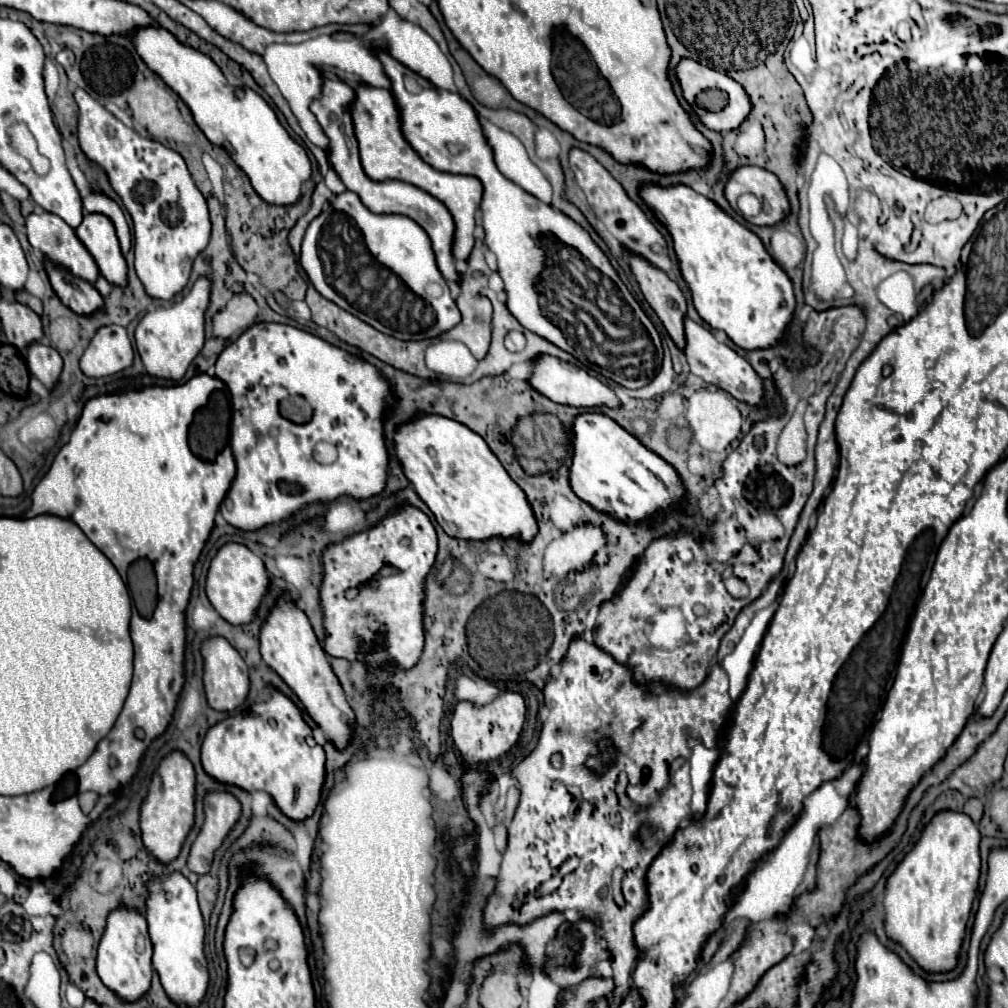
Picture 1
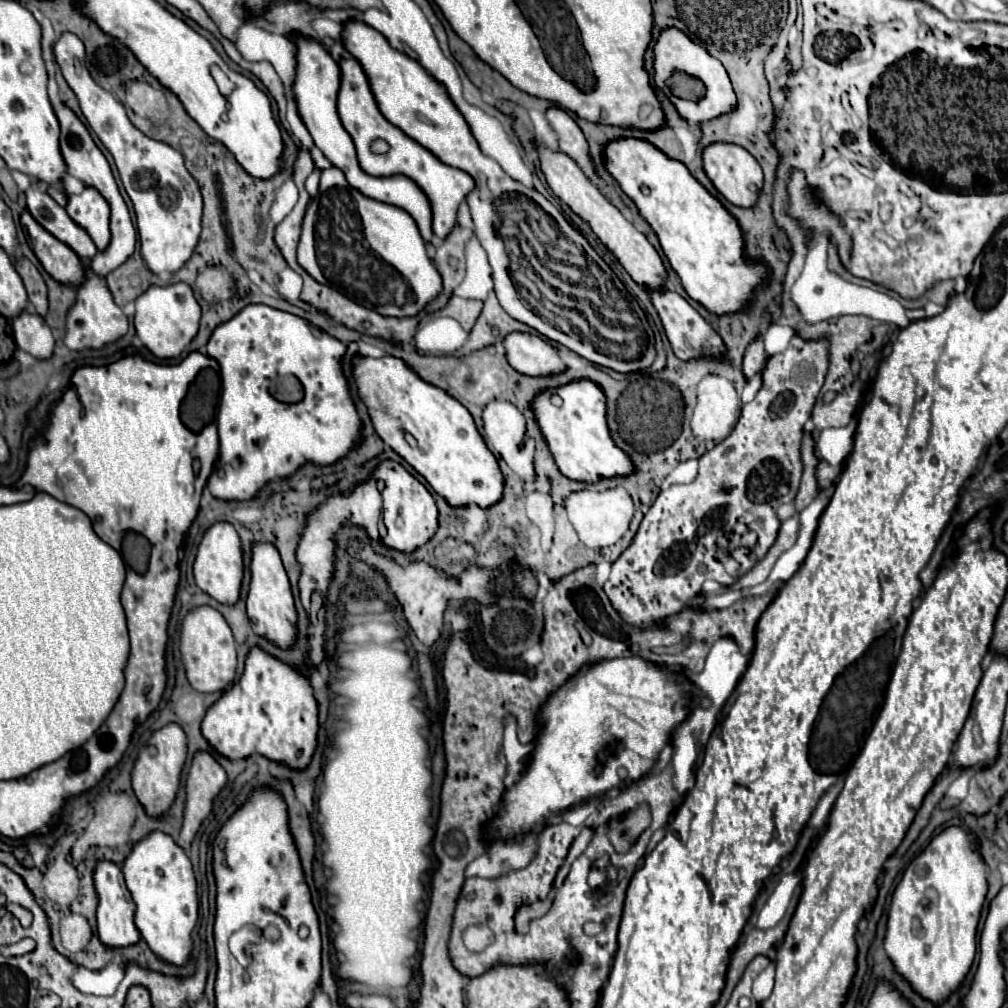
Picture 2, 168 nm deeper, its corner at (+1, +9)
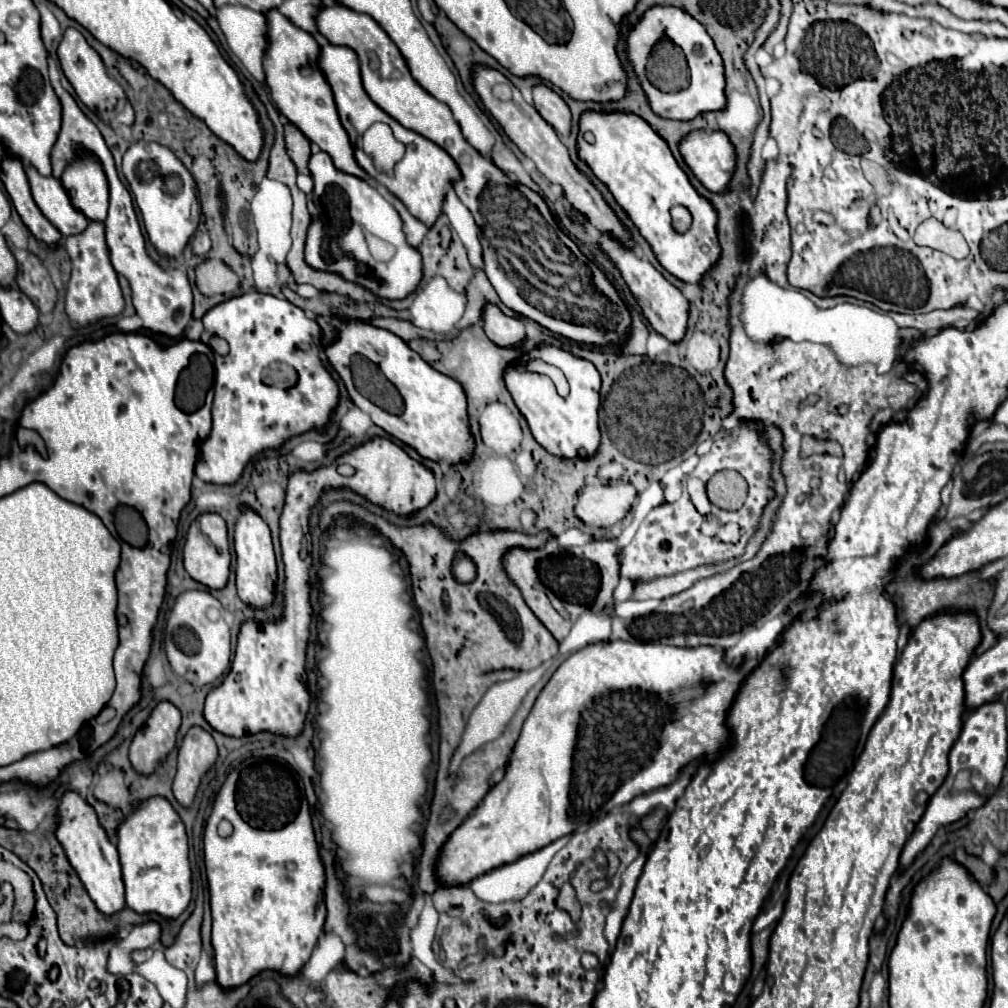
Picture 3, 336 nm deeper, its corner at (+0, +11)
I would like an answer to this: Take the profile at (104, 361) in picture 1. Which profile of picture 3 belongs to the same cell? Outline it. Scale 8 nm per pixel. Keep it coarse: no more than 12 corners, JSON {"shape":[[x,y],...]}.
{"shape":[[103,223],[67,237],[71,327],[121,315]]}

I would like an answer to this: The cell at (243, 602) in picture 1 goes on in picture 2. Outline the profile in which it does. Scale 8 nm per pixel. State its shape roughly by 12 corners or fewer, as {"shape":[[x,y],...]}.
{"shape":[[226,523],[206,529],[194,581],[218,603],[234,605],[242,549]]}

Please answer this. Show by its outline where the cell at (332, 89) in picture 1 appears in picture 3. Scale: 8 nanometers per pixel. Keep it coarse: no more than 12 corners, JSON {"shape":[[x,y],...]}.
{"shape":[[277,9],[263,69],[273,103],[339,171],[355,161],[321,47]]}

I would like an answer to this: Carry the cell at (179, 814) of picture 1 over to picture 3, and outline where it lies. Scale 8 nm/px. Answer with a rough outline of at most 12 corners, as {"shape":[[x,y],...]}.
{"shape":[[159,703],[129,747],[135,771],[155,771],[175,749],[181,715]]}

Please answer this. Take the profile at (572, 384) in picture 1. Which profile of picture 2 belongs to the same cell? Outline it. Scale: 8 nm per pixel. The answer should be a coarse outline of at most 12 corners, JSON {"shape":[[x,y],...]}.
{"shape":[[508,333],[510,365],[524,375],[554,375],[566,367],[532,333]]}

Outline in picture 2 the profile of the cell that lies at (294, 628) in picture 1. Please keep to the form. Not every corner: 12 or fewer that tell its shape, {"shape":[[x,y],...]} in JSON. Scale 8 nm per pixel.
{"shape":[[252,543],[246,611],[282,649],[296,635],[294,597],[278,549]]}

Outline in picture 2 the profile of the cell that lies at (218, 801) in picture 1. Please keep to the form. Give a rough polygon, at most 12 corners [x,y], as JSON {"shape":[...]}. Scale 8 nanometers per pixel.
{"shape":[[196,751],[186,777],[184,827],[190,847],[226,771],[208,751]]}

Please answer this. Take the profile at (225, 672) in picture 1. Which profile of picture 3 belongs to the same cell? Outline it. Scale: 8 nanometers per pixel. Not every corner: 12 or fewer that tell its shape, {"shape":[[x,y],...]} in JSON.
{"shape":[[177,597],[165,653],[177,675],[211,685],[231,665],[223,605]]}

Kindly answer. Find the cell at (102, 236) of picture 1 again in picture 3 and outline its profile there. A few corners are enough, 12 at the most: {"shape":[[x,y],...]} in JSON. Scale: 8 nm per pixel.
{"shape":[[93,155],[75,159],[61,183],[89,221],[109,207],[105,173]]}

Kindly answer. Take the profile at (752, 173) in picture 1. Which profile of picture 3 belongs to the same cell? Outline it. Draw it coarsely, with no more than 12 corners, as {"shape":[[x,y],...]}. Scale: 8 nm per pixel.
{"shape":[[691,131],[681,153],[709,191],[727,191],[737,155],[723,131]]}

